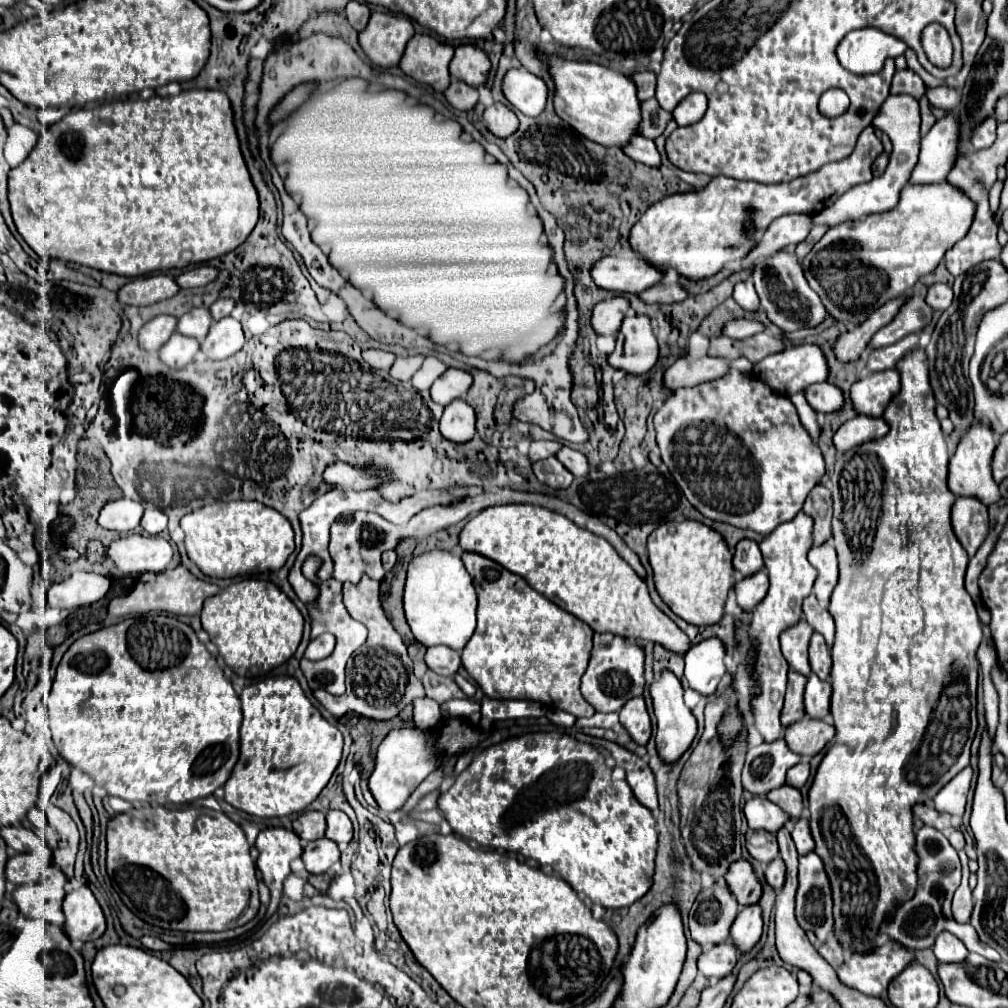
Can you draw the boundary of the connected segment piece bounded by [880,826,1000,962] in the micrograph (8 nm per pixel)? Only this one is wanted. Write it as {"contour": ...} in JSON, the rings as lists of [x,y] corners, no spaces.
{"contour":[[[922,826],[916,834],[914,852],[918,856],[918,868],[916,868],[918,886],[916,886],[916,892],[914,892],[912,900],[898,902],[892,908],[892,916],[888,916],[882,922],[880,934],[886,934],[888,938],[892,938],[894,942],[902,944],[908,950],[922,950],[922,948],[930,948],[934,944],[934,938],[942,930],[948,930],[966,944],[968,952],[976,952],[976,954],[980,954],[980,956],[984,956],[992,962],[1000,960],[1000,954],[996,950],[992,950],[990,946],[984,946],[984,942],[980,942],[976,930],[972,930],[970,924],[958,924],[952,918],[950,902],[952,902],[954,890],[960,884],[960,860],[958,860],[958,852],[952,848],[948,838],[936,828]]]}

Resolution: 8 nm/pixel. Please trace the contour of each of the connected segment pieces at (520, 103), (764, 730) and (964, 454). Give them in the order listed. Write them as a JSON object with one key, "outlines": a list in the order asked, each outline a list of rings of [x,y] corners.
{"outlines":[[[[512,68],[502,78],[506,100],[522,114],[536,116],[546,106],[546,84],[524,68]]],[[[800,512],[792,522],[784,522],[782,526],[778,526],[772,534],[768,534],[760,542],[766,572],[770,578],[770,590],[764,602],[760,602],[760,606],[756,606],[752,612],[752,624],[748,634],[752,640],[750,648],[756,654],[754,674],[760,688],[760,692],[752,696],[752,718],[754,718],[754,726],[764,736],[766,742],[780,738],[782,732],[780,710],[784,704],[784,692],[788,682],[786,674],[790,666],[780,652],[780,634],[802,620],[802,602],[808,594],[812,594],[816,570],[810,566],[806,558],[810,548],[812,548],[812,518],[808,518],[808,514],[804,512]]],[[[974,422],[972,430],[968,430],[968,434],[964,434],[964,438],[960,440],[960,446],[958,446],[956,454],[950,458],[948,486],[950,486],[954,496],[978,498],[986,506],[990,506],[990,504],[1000,500],[998,484],[992,478],[992,456],[994,456],[994,450],[996,450],[996,442],[994,442],[992,434],[988,434],[988,430],[984,430],[984,426],[980,426],[980,422]]]]}

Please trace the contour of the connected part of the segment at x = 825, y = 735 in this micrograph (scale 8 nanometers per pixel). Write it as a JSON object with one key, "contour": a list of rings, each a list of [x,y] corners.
{"contour":[[[804,718],[804,720],[786,728],[784,740],[788,742],[792,752],[800,754],[802,758],[812,758],[820,750],[824,750],[824,746],[828,742],[832,742],[834,736],[836,736],[834,726],[826,724],[824,720]]]}

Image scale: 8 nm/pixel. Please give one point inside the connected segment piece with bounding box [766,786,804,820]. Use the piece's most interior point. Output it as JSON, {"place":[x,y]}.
{"place":[789,798]}

